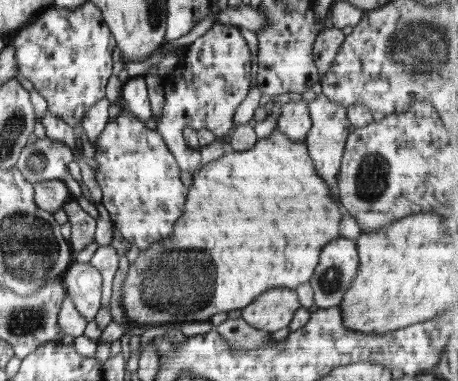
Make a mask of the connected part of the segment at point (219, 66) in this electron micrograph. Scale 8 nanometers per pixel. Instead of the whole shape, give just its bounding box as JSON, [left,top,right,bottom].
[156,22,253,173]

